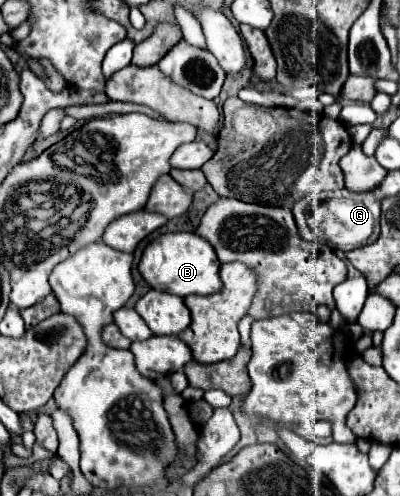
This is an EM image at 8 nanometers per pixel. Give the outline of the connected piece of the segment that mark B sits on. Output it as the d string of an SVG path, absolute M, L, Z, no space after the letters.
M170 232L152 240L138 264L138 272L150 288L186 298L190 294L214 294L220 290L220 262L208 240L194 232Z

